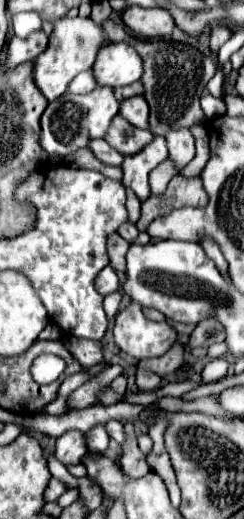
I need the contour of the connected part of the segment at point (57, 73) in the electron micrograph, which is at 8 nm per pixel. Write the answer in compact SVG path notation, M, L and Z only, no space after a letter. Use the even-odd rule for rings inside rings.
M60 18L54 22L54 32L50 34L48 48L36 58L34 68L36 86L48 100L60 98L74 76L92 68L94 58L102 46L102 38L104 38L102 26L92 22L90 18Z

